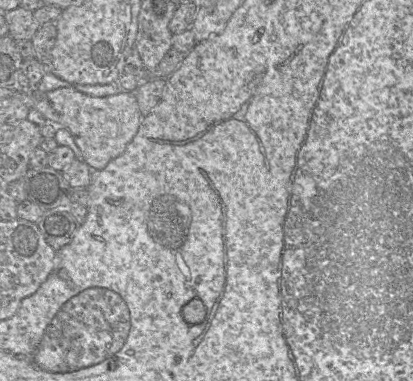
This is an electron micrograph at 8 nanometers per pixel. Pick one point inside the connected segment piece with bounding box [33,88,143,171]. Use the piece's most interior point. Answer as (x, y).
(102, 127)

